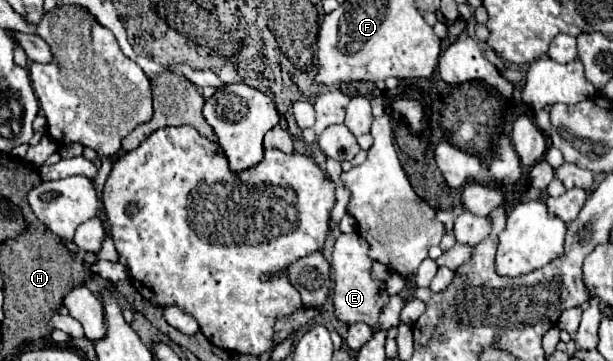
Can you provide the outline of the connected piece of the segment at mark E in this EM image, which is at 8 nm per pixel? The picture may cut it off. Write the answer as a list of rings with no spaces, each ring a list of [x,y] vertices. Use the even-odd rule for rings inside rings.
[[[352,232],[342,234],[332,252],[332,268],[334,268],[334,310],[336,318],[344,324],[364,322],[372,328],[378,328],[378,318],[388,304],[390,296],[386,292],[386,282],[372,278],[372,258],[368,256],[368,242]],[[378,288],[378,292],[376,292]]]

